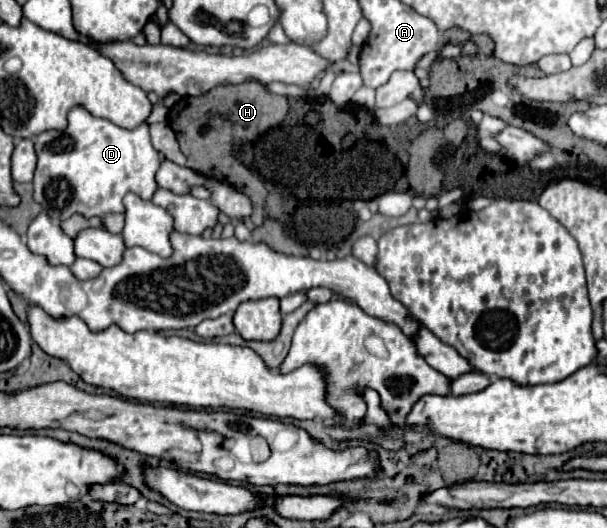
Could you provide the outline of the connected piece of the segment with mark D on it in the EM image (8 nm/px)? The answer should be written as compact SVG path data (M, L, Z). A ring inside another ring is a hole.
M73 108L69 112L69 126L63 132L43 132L35 138L35 150L37 150L37 170L33 178L33 198L43 206L43 210L51 216L55 222L63 222L71 218L73 214L81 216L99 216L105 218L109 214L123 214L123 196L133 192L143 200L151 200L157 184L155 174L159 170L161 154L151 146L149 140L149 126L141 124L135 130L123 130L115 126L113 122L105 118L95 118L83 108Z

